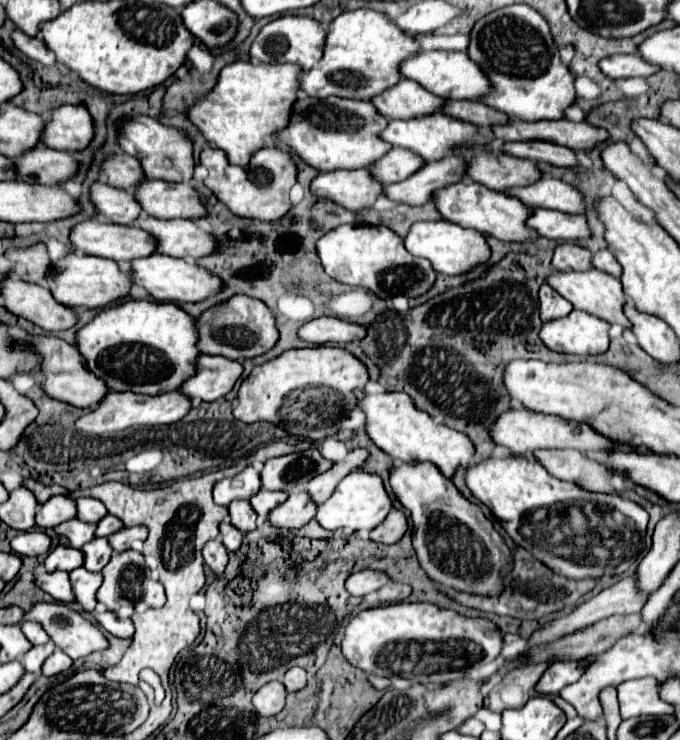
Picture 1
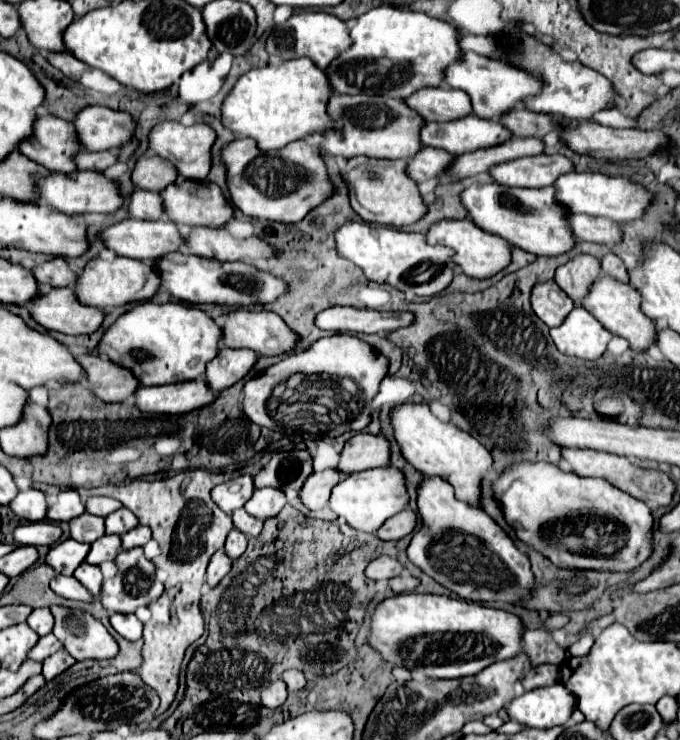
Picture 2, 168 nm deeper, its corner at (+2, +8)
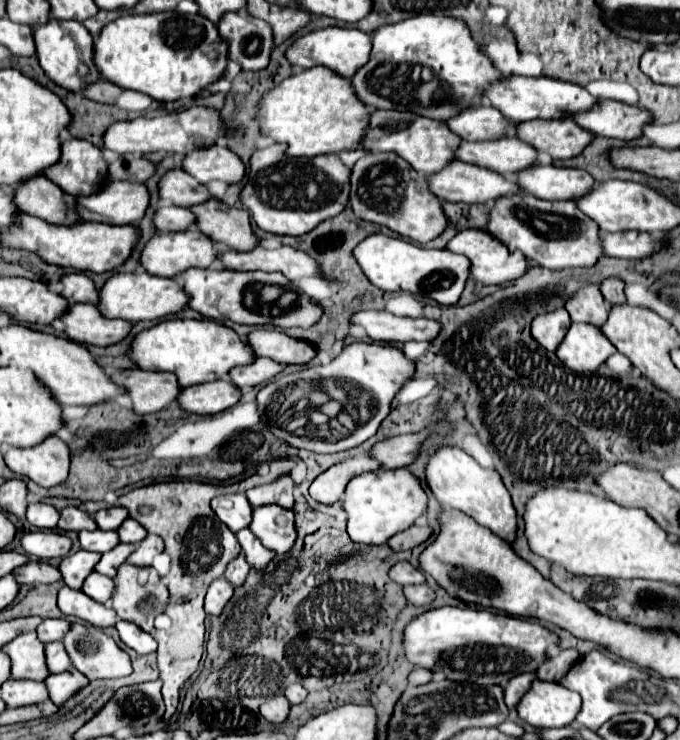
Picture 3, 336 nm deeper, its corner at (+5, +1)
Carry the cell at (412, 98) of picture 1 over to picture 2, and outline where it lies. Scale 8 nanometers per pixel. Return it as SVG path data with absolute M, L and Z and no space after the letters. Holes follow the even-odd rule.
M422 87L402 101L422 119L432 121L460 119L460 115L468 115L472 111L468 95L450 87Z

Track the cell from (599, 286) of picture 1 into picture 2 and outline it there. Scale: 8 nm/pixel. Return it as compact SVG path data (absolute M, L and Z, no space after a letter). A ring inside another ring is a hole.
M600 275L596 281L590 283L588 293L580 299L580 305L590 311L608 331L612 331L614 335L622 335L624 339L628 339L632 349L646 349L648 345L652 345L656 341L656 325L652 319L648 319L642 311L640 311L640 293L630 285L630 283L622 283L616 279L610 279L608 275Z

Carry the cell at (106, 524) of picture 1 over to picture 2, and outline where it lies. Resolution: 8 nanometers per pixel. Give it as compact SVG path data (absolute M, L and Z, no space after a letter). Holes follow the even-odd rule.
M120 507L118 511L114 511L106 517L106 533L122 535L124 531L130 531L136 525L138 525L136 515L132 515L132 511L128 511L126 507Z

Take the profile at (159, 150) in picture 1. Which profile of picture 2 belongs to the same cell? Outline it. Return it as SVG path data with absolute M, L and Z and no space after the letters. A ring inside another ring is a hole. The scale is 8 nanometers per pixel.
M160 121L148 133L148 147L150 147L150 153L170 161L176 167L180 179L204 181L210 171L210 147L214 139L216 139L216 133L206 123L196 123L186 127L178 121Z

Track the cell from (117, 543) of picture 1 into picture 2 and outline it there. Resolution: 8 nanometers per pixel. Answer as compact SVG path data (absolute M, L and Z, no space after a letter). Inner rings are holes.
M136 525L132 531L126 531L122 537L122 547L132 549L132 547L142 547L152 539L152 531L146 525Z

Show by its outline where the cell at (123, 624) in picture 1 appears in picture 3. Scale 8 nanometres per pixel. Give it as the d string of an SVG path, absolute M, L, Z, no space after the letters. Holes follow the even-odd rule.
M119 620L115 628L119 630L121 640L123 640L131 650L135 650L137 654L151 654L151 652L157 650L155 638L153 638L149 632L141 630L137 624L129 624L129 622Z

